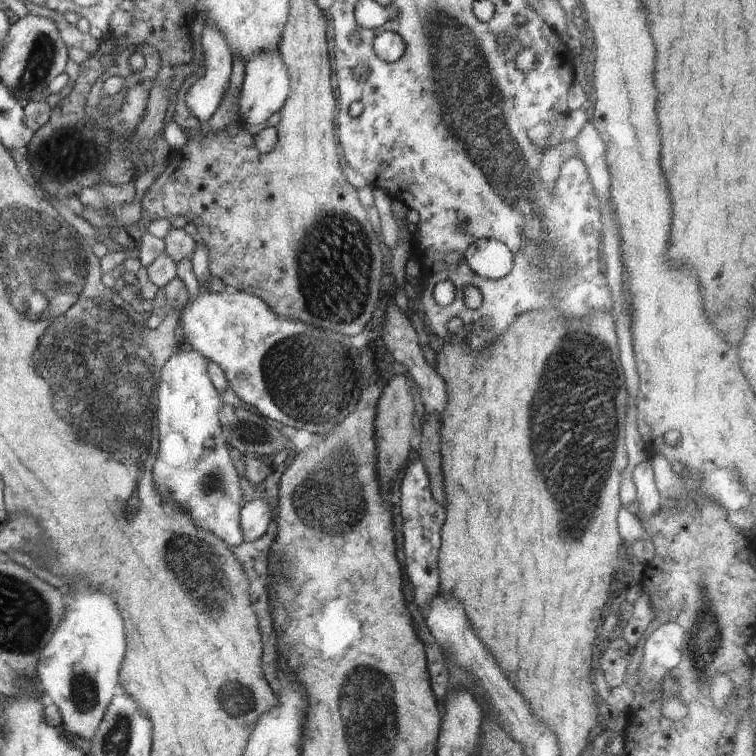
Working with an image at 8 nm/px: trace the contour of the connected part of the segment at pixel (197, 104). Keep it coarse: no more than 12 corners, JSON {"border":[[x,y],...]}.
{"border":[[207,23],[201,45],[204,76],[184,100],[202,124],[222,102],[233,56]]}

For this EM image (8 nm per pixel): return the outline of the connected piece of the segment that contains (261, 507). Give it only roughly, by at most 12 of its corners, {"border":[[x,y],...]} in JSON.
{"border":[[263,500],[245,503],[240,515],[243,542],[264,536],[271,508]]}

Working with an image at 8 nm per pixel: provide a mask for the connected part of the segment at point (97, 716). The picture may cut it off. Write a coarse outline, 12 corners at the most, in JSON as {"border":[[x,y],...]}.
{"border":[[78,592],[40,652],[60,727],[90,744],[127,649],[110,596]]}

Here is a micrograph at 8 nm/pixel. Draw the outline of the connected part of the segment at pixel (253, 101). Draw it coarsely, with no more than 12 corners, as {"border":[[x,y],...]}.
{"border":[[279,50],[245,64],[244,124],[264,124],[284,106],[290,77]]}

